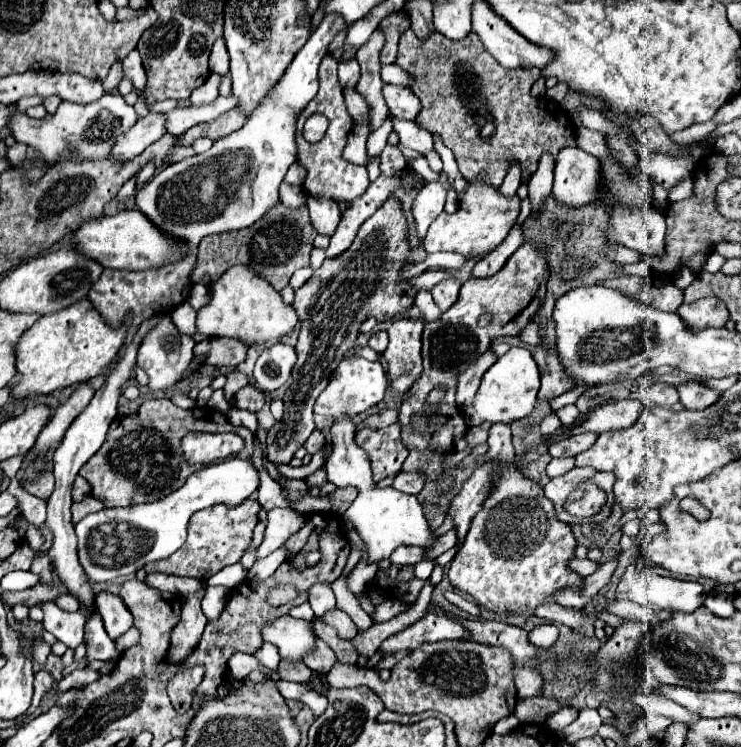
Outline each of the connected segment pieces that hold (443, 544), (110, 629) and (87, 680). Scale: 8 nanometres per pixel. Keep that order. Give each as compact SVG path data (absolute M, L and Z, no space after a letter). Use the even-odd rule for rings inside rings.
M450 529L448 533L444 533L442 537L440 537L440 541L438 541L438 547L434 547L434 551L428 551L426 555L430 557L430 559L436 559L436 557L440 557L444 551L448 551L450 547L454 547L456 545L456 531L454 529Z
M100 591L96 595L96 607L102 615L102 621L104 621L104 627L106 627L106 633L110 635L110 639L120 637L134 625L134 619L132 619L128 607L124 605L122 597L116 593Z
M88 667L74 670L70 675L64 677L58 683L58 690L56 692L56 701L59 695L65 691L68 691L73 688L83 688L86 685L93 683L101 677L101 674L92 669L88 669Z

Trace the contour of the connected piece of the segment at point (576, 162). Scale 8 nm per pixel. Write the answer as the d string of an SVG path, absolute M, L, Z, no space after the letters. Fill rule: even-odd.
M564 147L556 157L554 195L560 203L586 205L596 199L600 163L580 147Z

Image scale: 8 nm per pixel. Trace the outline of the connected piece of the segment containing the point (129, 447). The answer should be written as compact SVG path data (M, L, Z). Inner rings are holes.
M146 399L138 413L116 417L110 425L108 437L98 453L80 469L80 475L90 481L92 495L112 503L112 507L126 507L134 503L148 503L162 499L176 491L200 465L190 465L182 461L180 437L190 431L210 431L210 433L234 432L242 437L246 449L237 455L252 463L254 433L244 427L235 427L226 415L212 411L208 407L180 409L170 399Z

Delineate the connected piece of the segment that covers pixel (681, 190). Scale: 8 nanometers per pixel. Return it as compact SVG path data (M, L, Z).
M692 178L684 179L668 193L670 201L682 201L682 199L690 199L690 197L694 197L694 182Z

